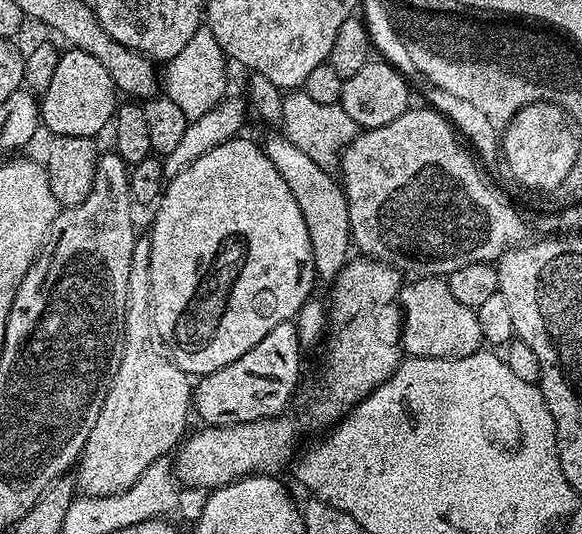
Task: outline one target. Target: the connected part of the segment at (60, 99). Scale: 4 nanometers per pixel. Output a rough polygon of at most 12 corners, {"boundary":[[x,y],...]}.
{"boundary":[[62,51],[41,96],[52,135],[95,138],[117,91],[101,60]]}

